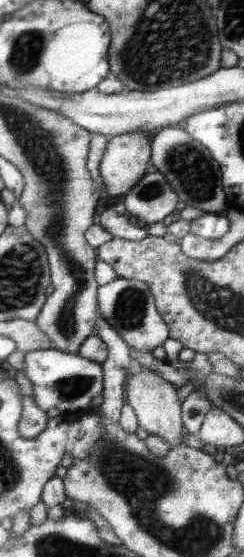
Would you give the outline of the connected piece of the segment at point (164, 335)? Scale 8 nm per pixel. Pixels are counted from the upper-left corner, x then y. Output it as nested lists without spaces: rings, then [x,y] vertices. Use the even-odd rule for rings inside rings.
[[[116,278],[98,289],[100,316],[134,349],[151,351],[169,337],[169,327],[158,313],[149,285],[138,279]]]

